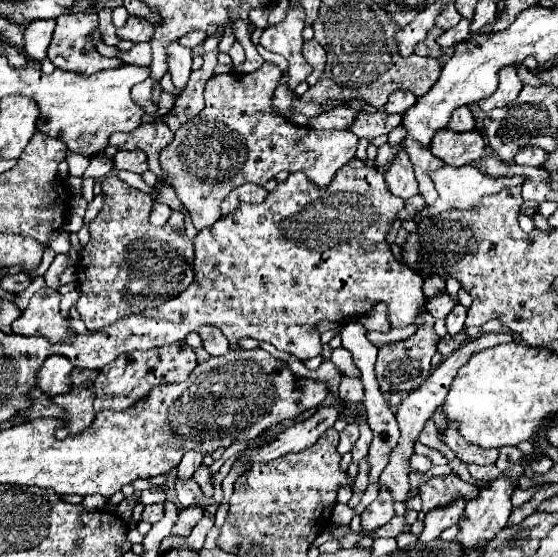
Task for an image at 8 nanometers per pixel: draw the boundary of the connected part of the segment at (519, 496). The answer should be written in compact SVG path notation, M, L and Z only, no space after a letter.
M516 488L511 496L512 506L514 508L521 507L524 503L528 502L534 495L536 489L530 488L523 490L521 488Z

